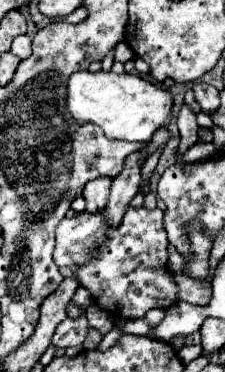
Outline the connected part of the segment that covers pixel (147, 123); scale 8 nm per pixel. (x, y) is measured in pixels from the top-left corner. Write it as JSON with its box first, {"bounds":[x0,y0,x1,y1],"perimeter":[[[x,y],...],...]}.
{"bounds":[68,72,172,142],"perimeter":[[[88,72],[72,74],[68,80],[68,110],[76,122],[94,122],[112,140],[150,142],[158,128],[172,120],[172,92],[134,74]]]}

